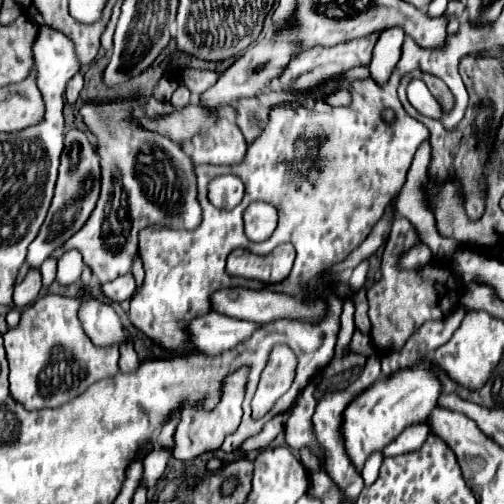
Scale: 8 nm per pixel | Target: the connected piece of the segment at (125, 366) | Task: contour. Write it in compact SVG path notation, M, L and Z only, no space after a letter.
M128 341L128 345L120 345L119 368L122 373L132 373L136 371L140 365L138 355L132 347L132 341Z

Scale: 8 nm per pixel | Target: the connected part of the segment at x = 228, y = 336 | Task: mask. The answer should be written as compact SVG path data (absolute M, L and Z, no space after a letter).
M212 311L208 317L196 317L196 321L192 321L190 341L200 353L220 355L250 339L252 333L260 327L260 323L242 321Z

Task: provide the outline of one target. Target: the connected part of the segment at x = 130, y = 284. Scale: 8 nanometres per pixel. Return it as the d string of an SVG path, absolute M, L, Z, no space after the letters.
M128 273L128 275L122 275L122 277L114 279L114 281L102 283L100 289L102 289L102 293L108 299L112 299L116 303L122 303L122 301L126 301L126 299L132 297L132 293L136 289L136 283L134 283L134 277Z

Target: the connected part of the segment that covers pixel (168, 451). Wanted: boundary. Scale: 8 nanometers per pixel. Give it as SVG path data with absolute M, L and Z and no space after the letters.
M154 439L154 449L144 459L144 477L142 477L140 485L144 485L146 489L156 485L156 481L162 477L170 457L172 457L172 447L160 447L158 441Z

